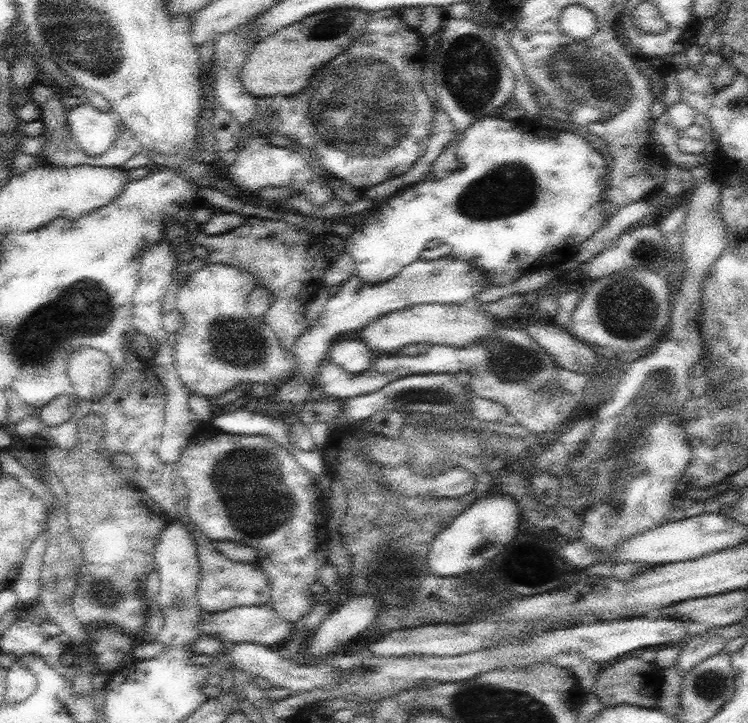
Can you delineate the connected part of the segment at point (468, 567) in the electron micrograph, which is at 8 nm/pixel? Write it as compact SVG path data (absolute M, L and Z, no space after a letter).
M510 495L480 498L436 536L428 553L429 569L441 577L479 571L492 556L507 550L522 528L520 507Z

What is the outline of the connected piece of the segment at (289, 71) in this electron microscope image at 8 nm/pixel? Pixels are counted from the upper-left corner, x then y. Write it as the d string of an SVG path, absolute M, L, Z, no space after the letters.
M354 7L337 8L307 16L298 24L256 42L242 65L241 81L245 89L258 100L273 98L276 94L295 95L306 87L320 68L364 34L368 19L368 11Z

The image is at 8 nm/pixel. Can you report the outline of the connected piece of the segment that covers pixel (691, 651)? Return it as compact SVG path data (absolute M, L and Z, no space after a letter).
M698 635L689 637L689 641L682 647L676 666L686 676L694 666L700 665L710 656L716 655L726 646L727 641L722 636Z

